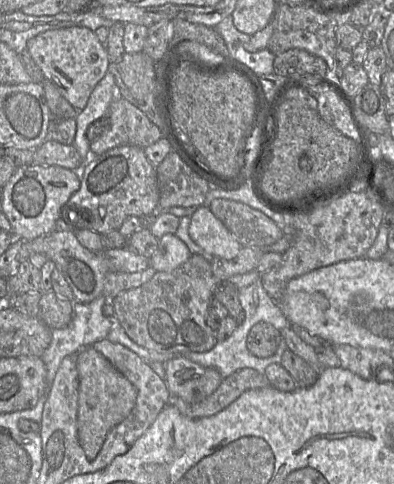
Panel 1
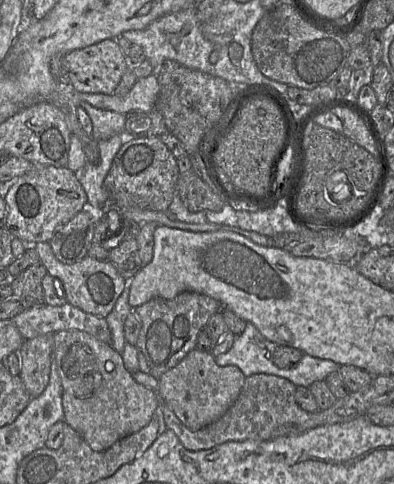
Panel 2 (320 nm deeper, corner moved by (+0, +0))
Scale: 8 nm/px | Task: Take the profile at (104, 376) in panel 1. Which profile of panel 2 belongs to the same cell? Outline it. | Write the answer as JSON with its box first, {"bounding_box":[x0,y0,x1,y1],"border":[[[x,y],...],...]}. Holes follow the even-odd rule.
{"bounding_box":[53,330,161,452],"border":[[[80,330],[53,334],[53,357],[62,385],[64,421],[97,452],[149,424],[161,400],[157,392],[139,384],[111,345]]]}

